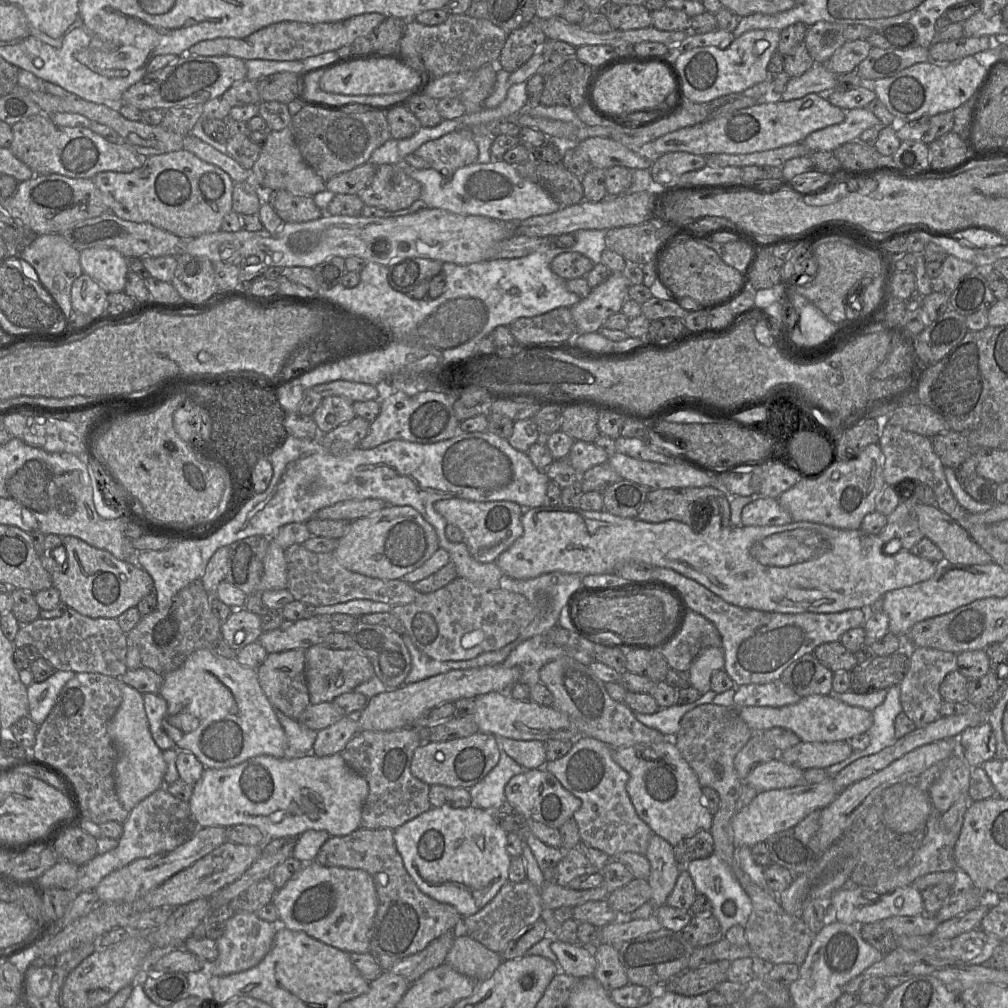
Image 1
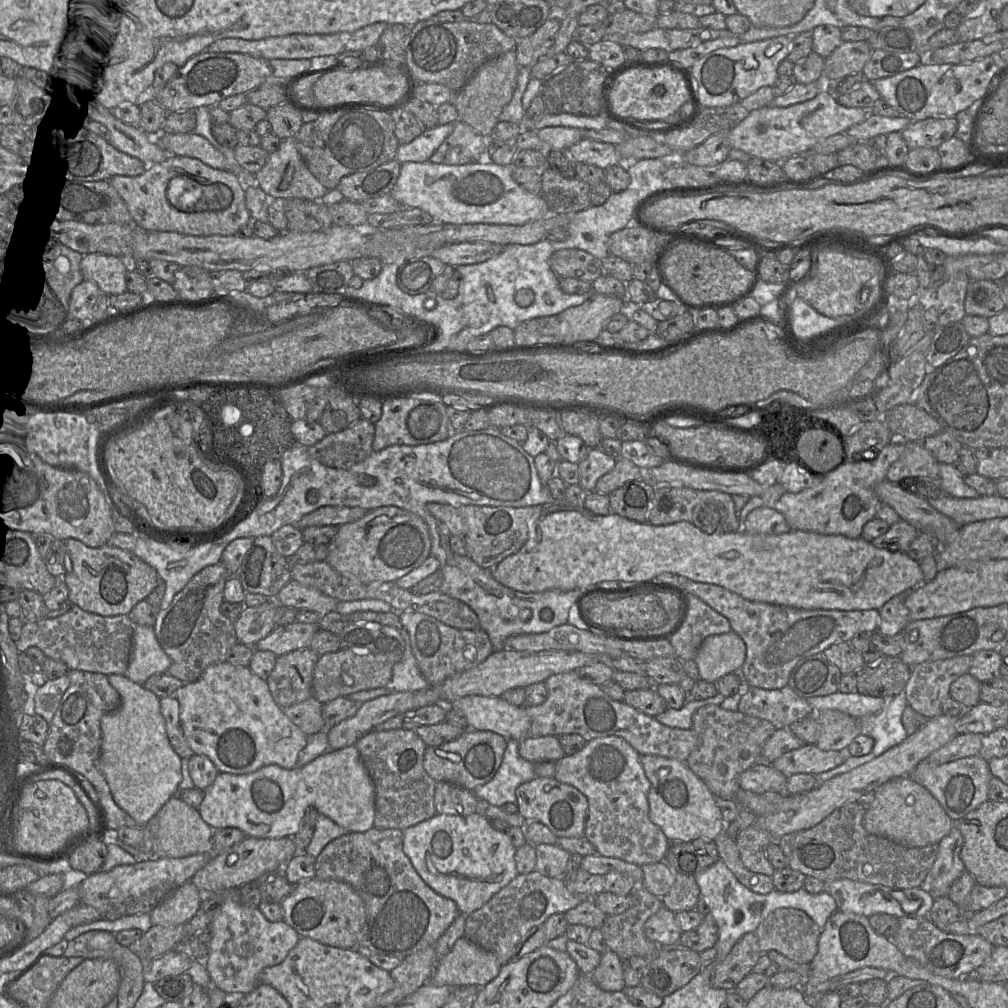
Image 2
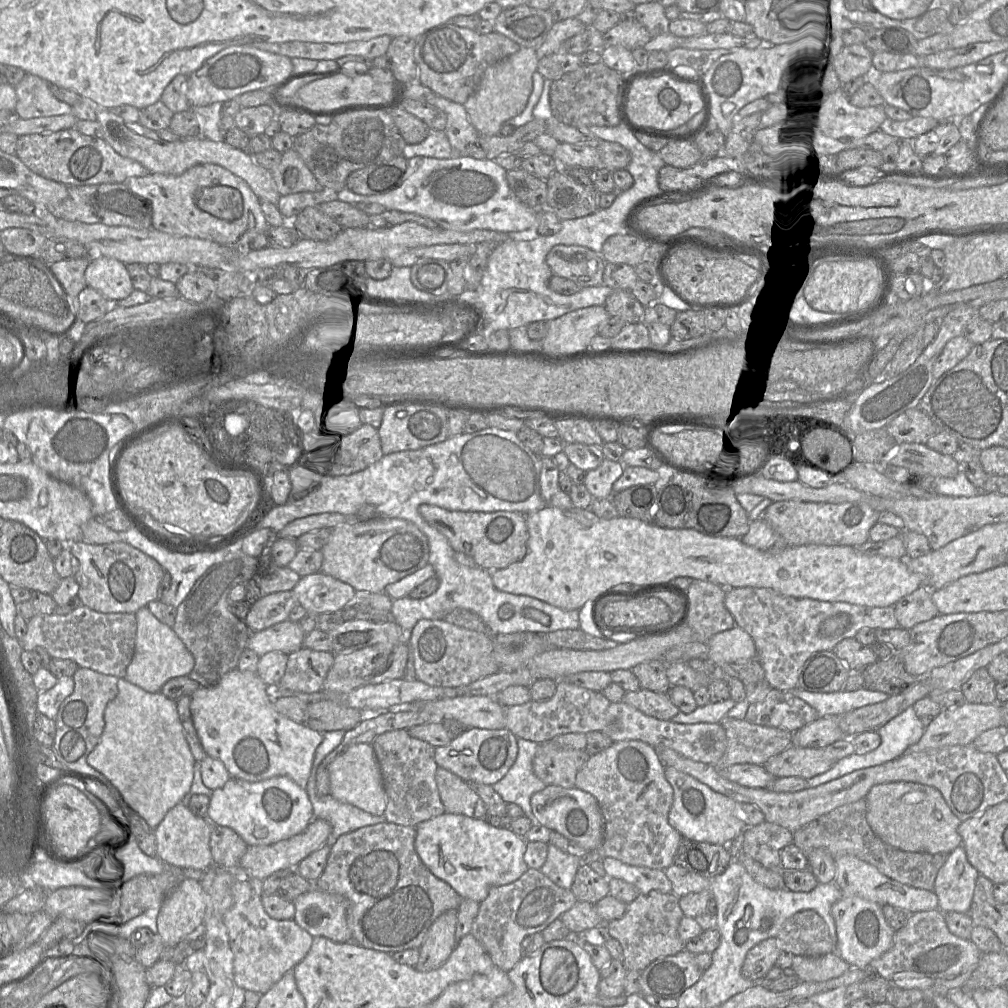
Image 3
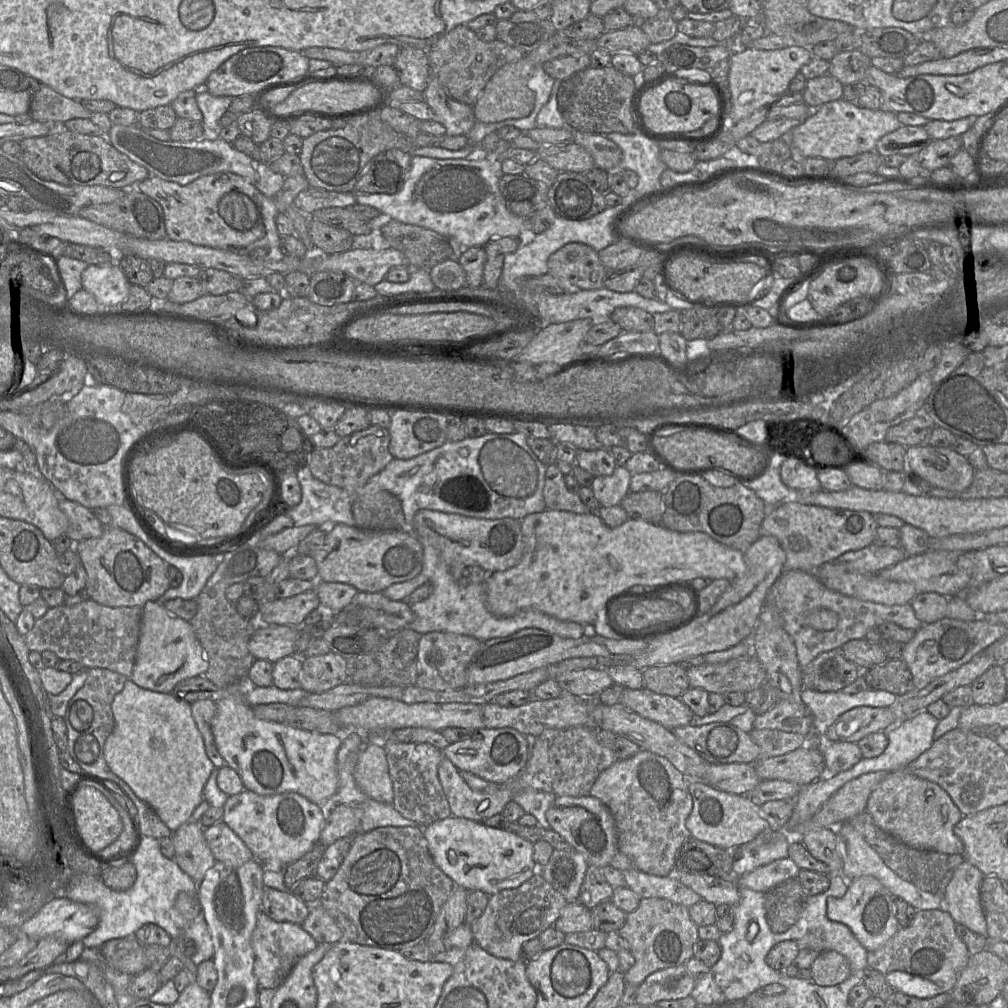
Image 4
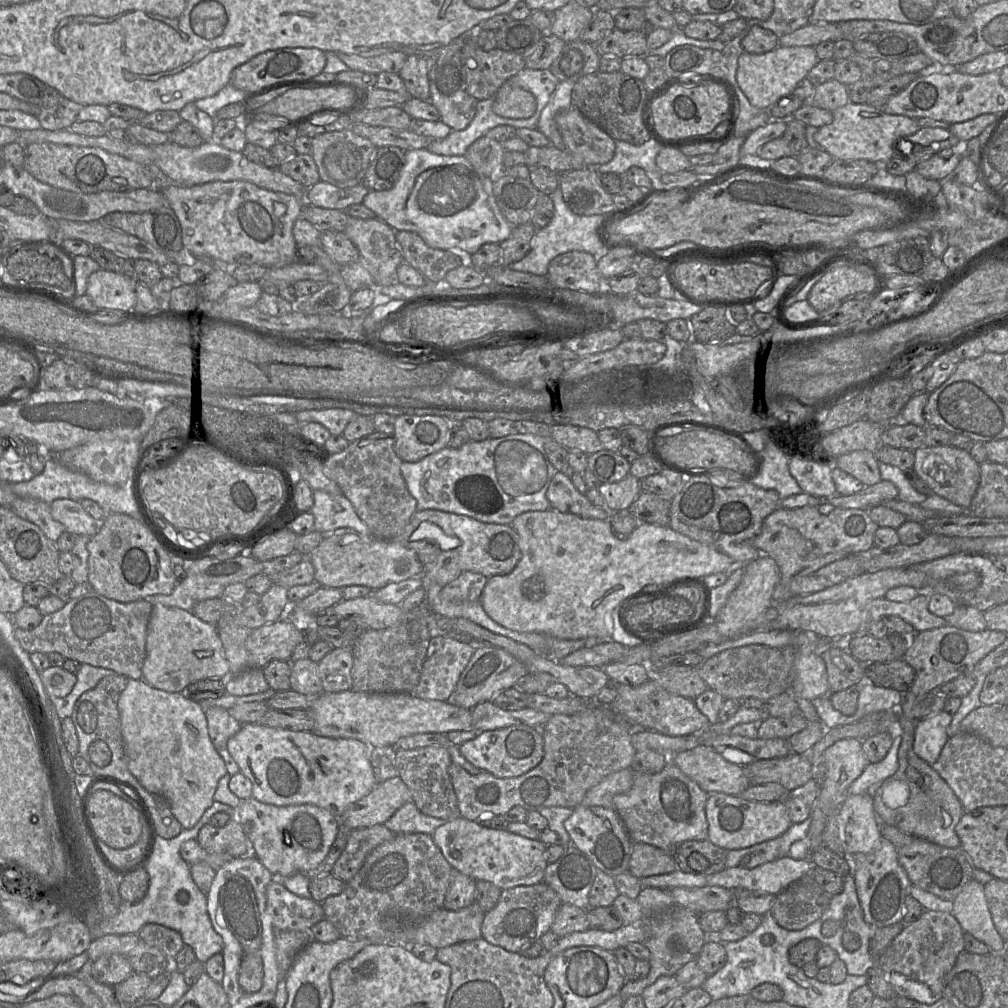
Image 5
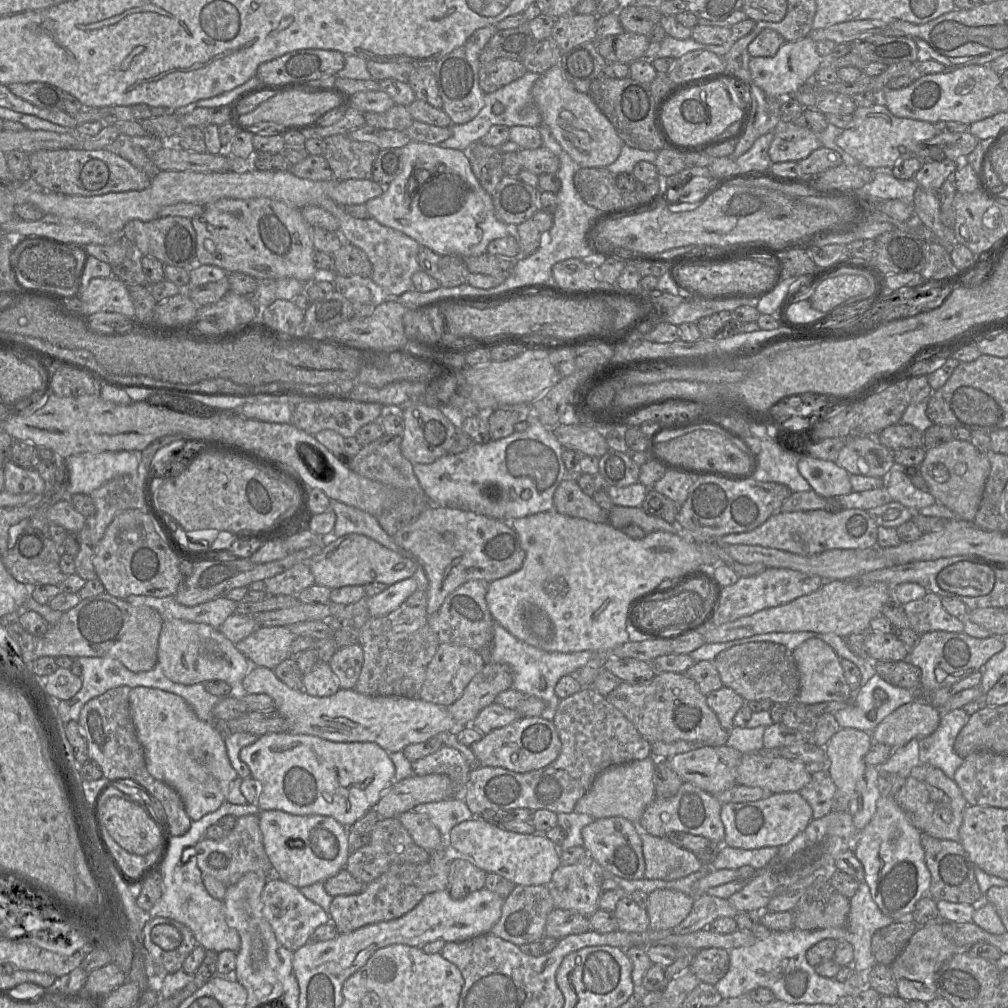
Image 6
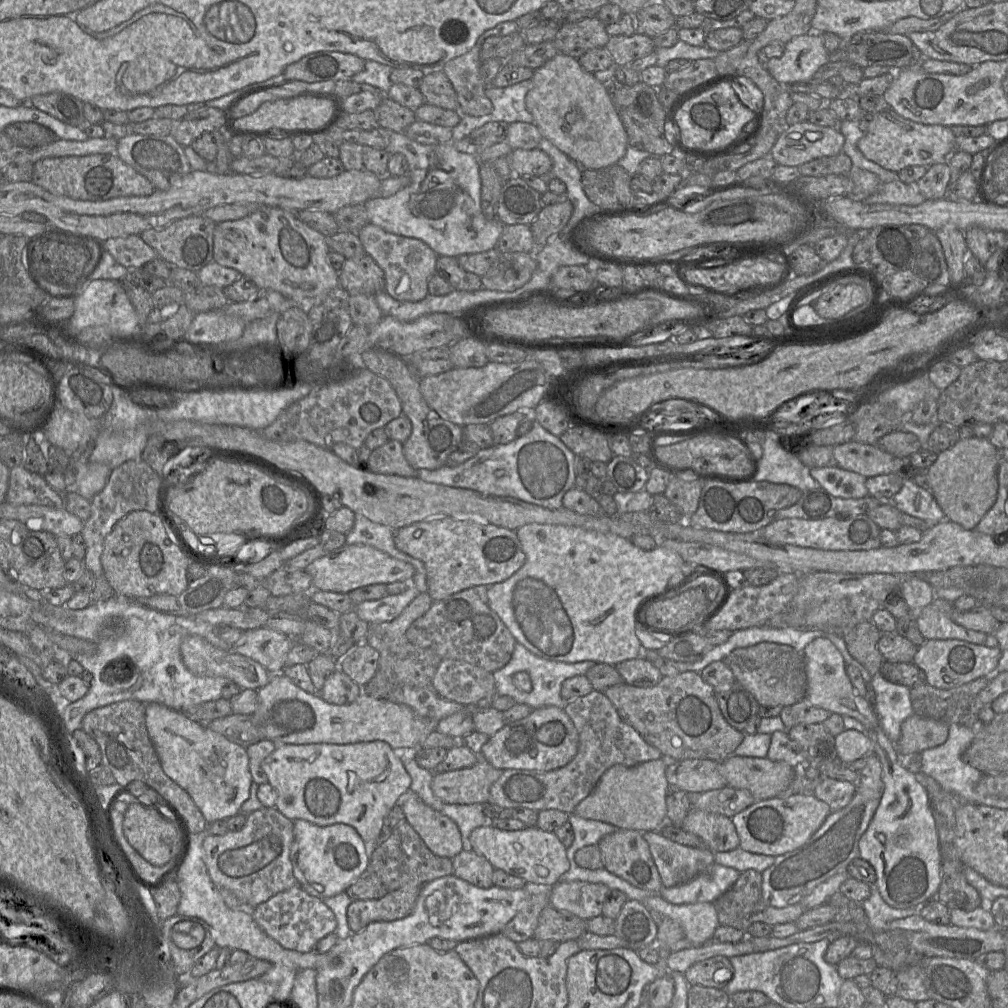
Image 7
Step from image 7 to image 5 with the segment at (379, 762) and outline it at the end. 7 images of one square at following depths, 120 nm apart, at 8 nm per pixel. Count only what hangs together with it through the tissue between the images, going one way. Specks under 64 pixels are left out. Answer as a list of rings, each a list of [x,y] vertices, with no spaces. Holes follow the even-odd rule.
[[[258,723],[242,724],[241,729],[233,735],[227,742],[227,749],[232,758],[238,764],[240,771],[252,783],[252,797],[256,800],[275,806],[289,806],[300,804],[312,804],[317,807],[326,809],[337,818],[345,811],[352,803],[360,800],[368,795],[373,788],[378,784],[377,776],[375,775],[372,763],[370,761],[371,748],[369,745],[351,738],[329,738],[315,734],[313,731],[292,731],[286,729],[271,728]]]

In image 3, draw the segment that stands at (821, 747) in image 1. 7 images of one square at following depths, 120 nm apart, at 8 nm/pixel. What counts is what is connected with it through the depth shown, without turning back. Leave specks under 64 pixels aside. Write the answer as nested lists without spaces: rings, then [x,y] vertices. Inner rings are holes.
[[[791,745],[763,766],[775,778],[802,777],[809,780],[830,770],[836,761],[824,748]]]

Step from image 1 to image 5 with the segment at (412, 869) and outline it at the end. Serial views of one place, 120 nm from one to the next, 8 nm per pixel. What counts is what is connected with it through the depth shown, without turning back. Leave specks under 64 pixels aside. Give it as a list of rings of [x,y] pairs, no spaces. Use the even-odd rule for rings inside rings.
[[[463,817],[447,821],[436,828],[430,836],[453,870],[467,875],[475,881],[491,882],[501,890],[543,882],[545,868],[548,865],[544,857],[547,846],[540,840],[529,839],[506,830],[483,827],[478,822]]]

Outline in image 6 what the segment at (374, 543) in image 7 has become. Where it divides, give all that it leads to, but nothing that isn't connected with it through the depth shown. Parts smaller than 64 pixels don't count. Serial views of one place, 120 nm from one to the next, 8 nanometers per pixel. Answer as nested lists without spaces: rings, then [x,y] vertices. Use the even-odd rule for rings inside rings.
[[[330,500],[330,509],[336,515],[336,522],[332,532],[321,536],[324,546],[341,536],[356,533],[365,535],[405,557],[416,559],[410,552],[397,545],[393,537],[387,534],[373,515],[337,500]]]

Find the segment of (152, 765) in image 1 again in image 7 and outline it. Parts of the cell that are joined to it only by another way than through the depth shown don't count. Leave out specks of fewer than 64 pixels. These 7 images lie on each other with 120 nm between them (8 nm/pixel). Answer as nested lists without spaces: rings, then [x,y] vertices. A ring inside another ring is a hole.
[[[145,703],[145,721],[163,771],[191,796],[208,823],[240,813],[253,782],[246,748],[160,703]]]

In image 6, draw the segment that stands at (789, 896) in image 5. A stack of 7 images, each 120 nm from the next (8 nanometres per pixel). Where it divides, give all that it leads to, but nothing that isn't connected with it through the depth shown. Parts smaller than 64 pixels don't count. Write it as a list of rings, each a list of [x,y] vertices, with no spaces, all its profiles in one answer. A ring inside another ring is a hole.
[[[820,876],[805,889],[791,913],[796,930],[843,927],[850,913],[850,900],[835,889],[828,877]]]

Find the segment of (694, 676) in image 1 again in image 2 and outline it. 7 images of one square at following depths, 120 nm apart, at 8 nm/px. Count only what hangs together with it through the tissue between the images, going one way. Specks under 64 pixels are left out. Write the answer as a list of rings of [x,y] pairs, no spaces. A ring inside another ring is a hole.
[[[734,631],[707,637],[694,657],[700,679],[707,682],[739,672],[745,659],[746,644]]]

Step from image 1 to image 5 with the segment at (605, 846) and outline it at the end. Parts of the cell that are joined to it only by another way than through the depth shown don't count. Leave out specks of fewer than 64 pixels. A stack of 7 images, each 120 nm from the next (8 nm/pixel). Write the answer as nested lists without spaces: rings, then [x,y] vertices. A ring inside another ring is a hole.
[[[668,763],[664,769],[655,774],[646,774],[641,772],[635,772],[633,777],[633,785],[629,791],[623,794],[616,795],[613,798],[613,809],[617,812],[621,818],[628,836],[633,843],[645,843],[662,849],[665,852],[671,852],[675,845],[688,840],[707,840],[708,837],[708,823],[706,819],[706,801],[708,793],[700,788],[700,786],[686,776],[677,766],[672,763]]]

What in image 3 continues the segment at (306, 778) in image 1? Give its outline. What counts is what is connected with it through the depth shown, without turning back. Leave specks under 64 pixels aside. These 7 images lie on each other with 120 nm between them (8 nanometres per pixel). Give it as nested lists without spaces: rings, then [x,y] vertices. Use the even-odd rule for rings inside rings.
[[[371,743],[356,744],[349,747],[328,765],[330,792],[338,801],[351,804],[375,816],[384,814],[387,796],[382,774]],[[285,776],[249,782],[231,777],[223,787],[213,790],[207,818],[213,825],[227,826],[238,833],[248,846],[271,845],[301,833],[315,818],[306,789]]]

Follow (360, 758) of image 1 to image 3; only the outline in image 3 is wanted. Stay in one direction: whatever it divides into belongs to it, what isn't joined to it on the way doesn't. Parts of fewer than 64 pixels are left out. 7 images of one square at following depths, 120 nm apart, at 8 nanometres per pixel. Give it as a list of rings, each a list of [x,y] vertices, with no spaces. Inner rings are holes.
[[[405,729],[383,733],[371,745],[387,796],[387,806],[383,814],[386,822],[415,827],[446,813],[436,783],[438,765],[435,761],[435,747],[412,737]]]

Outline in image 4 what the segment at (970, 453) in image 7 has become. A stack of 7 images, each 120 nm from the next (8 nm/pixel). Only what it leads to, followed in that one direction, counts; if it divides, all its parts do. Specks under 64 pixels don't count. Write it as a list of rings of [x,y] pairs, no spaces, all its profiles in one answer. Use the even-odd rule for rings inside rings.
[[[927,443],[907,447],[907,471],[920,476],[933,487],[954,492],[967,490],[975,469],[967,457],[952,448],[931,446]]]

